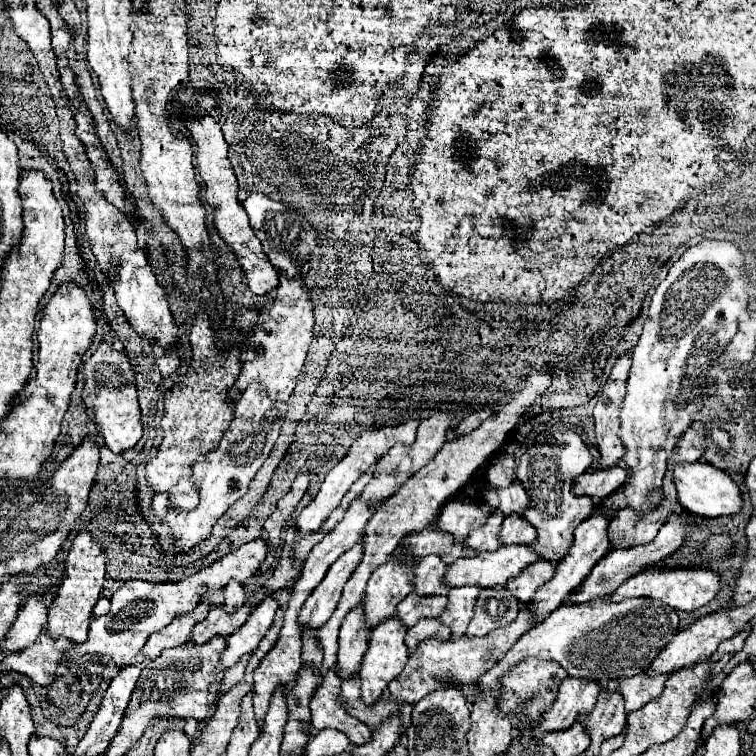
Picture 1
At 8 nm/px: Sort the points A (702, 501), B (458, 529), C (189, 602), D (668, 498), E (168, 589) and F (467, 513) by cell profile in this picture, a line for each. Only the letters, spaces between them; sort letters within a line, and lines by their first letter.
A
B F
C E
D

